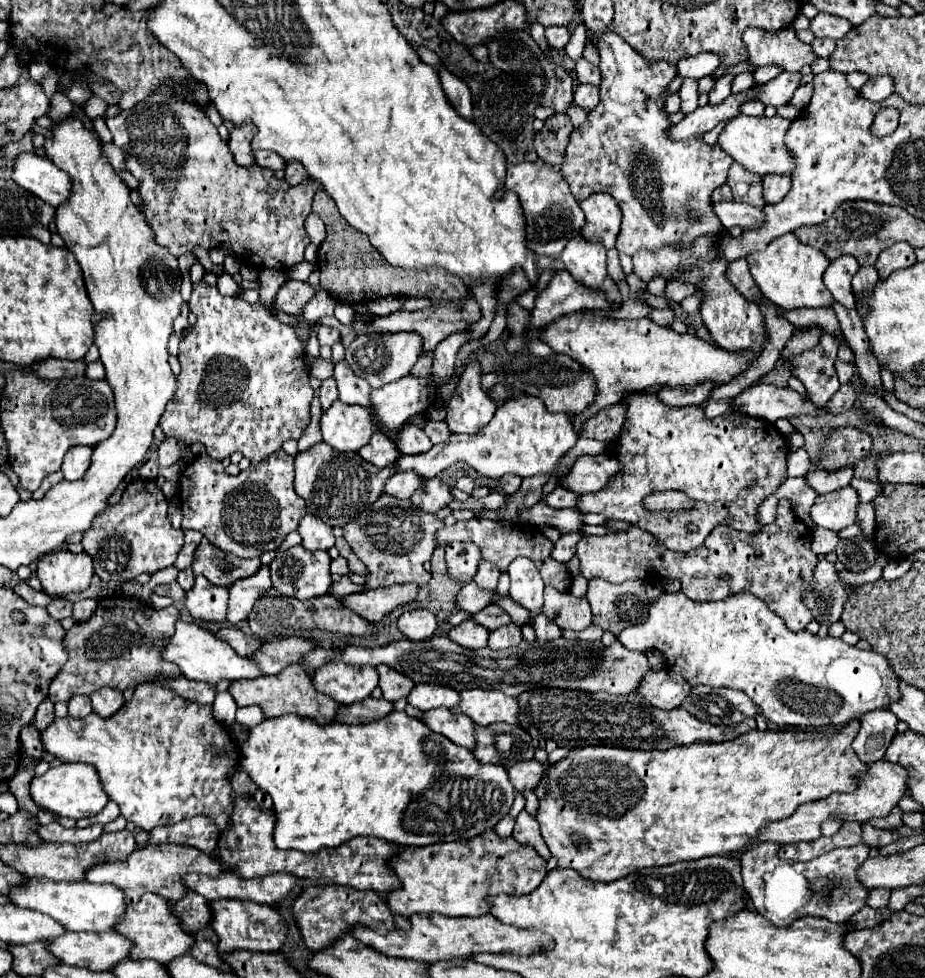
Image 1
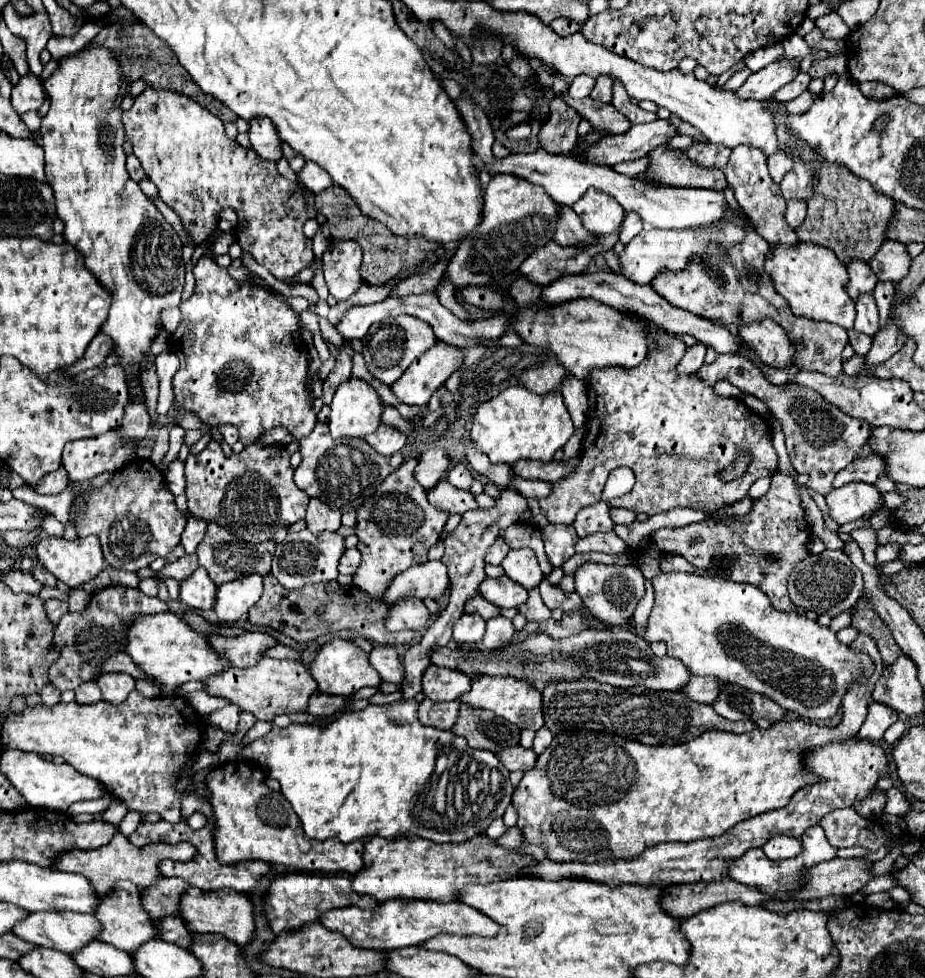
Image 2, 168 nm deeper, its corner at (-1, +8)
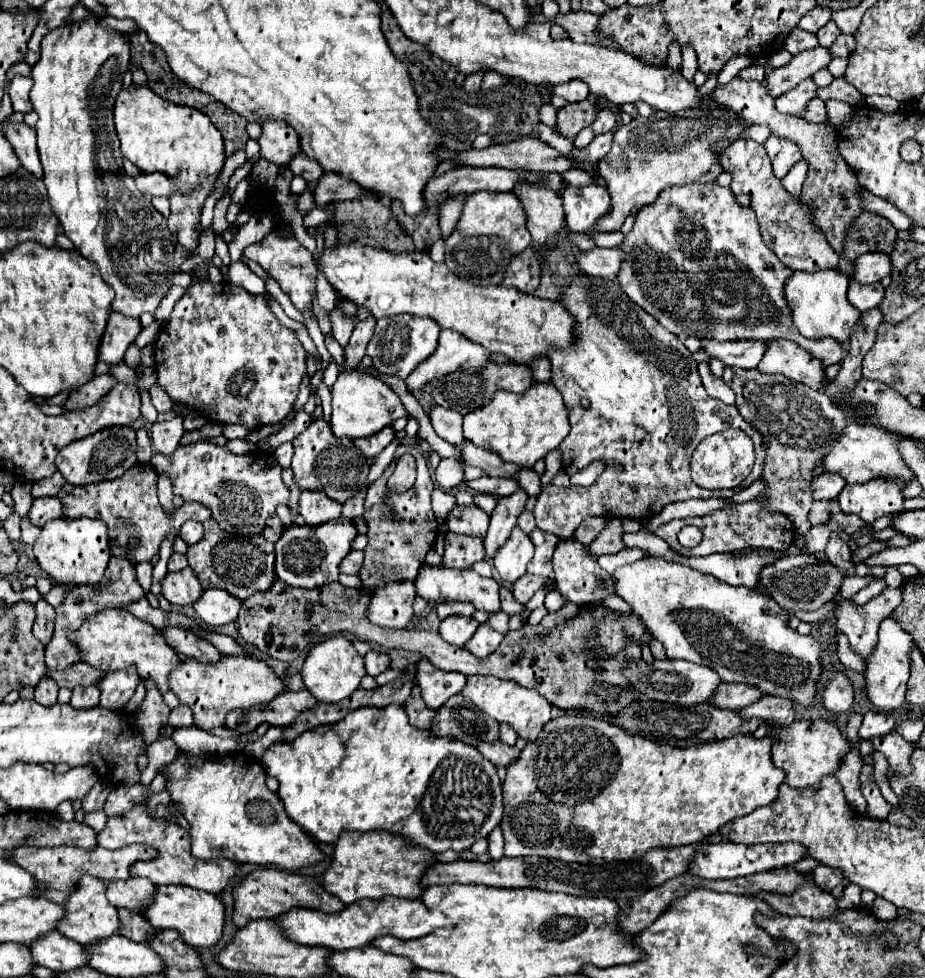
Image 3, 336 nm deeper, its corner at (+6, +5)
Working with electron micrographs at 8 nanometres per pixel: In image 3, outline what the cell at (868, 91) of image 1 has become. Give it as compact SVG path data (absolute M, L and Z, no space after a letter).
M871 95L871 97L865 97L865 103L869 107L875 107L877 111L883 111L883 113L895 113L901 109L901 103L891 99L891 97L881 97L881 95Z

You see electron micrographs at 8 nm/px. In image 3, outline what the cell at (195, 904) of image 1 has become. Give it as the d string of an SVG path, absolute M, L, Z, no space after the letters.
M131 877L123 883L107 883L107 899L111 899L115 907L125 907L133 913L143 913L151 905L155 891L157 885L143 877Z

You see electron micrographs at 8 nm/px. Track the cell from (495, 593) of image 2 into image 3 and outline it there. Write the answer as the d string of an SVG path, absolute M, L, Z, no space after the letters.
M523 575L523 577L519 577L515 583L511 583L511 593L515 595L515 599L519 601L519 603L527 603L531 597L533 597L533 593L543 585L543 583L547 583L547 581L551 581L551 579L543 579L543 577L537 577L537 575Z

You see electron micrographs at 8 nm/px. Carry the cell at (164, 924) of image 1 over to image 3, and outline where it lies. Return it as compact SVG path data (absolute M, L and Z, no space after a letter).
M87 875L87 879L83 879L83 887L79 887L79 891L75 891L75 895L71 895L71 899L67 899L67 905L63 905L67 911L67 919L63 925L59 925L59 933L63 933L69 939L83 943L83 945L93 945L111 935L119 935L121 919L119 919L117 909L109 903L105 893L107 893L105 883Z

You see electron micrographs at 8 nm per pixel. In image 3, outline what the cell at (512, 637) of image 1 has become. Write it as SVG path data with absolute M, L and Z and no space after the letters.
M479 625L477 633L471 637L471 641L465 647L467 647L467 651L471 651L477 657L485 657L499 647L501 639L503 639L503 635L493 631L489 625Z

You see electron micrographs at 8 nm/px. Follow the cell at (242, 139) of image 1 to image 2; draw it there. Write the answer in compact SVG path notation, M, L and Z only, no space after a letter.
M252 120L248 136L252 142L252 150L258 152L260 158L270 162L278 162L282 158L282 140L278 132L274 132L274 124L270 124L270 120Z

